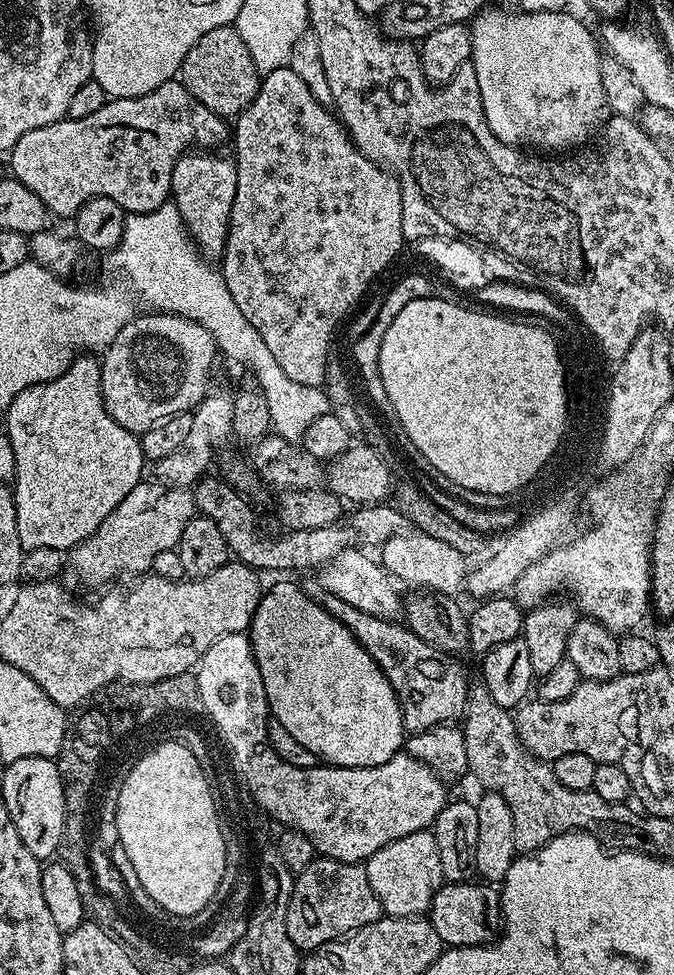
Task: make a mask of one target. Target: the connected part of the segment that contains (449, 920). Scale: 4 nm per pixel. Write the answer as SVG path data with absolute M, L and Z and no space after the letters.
M444 882L434 894L426 916L441 945L473 948L479 944L491 944L502 931L500 893L488 882Z

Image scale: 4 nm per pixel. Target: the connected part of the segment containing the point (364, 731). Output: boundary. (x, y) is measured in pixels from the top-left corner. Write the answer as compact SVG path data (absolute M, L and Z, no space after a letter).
M284 580L281 584L276 584L272 589L265 591L260 598L260 604L256 607L256 613L252 619L250 629L250 639L252 641L252 653L258 662L258 670L262 674L262 682L266 690L266 698L271 715L290 733L290 738L302 742L306 750L310 750L325 765L335 766L337 768L365 768L366 766L382 766L390 762L403 749L406 739L404 723L402 722L402 710L396 697L396 692L390 686L388 676L374 662L374 658L369 652L356 641L352 631L341 621L334 619L327 610L324 609L323 603L311 600L306 593L300 592L300 588L290 581Z

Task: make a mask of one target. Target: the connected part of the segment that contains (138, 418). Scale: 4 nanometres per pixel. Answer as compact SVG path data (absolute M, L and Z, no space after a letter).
M138 314L126 326L122 326L122 330L118 334L118 338L114 338L114 342L110 342L110 346L104 349L102 359L100 360L100 389L102 390L102 398L106 410L110 414L110 418L114 418L114 422L118 422L118 426L122 426L126 430L134 433L145 432L150 426L154 426L162 418L173 416L179 412L192 412L205 396L209 395L208 379L212 376L212 363L218 360L218 349L214 338L204 329L203 325L197 320L188 320L184 316L175 314Z

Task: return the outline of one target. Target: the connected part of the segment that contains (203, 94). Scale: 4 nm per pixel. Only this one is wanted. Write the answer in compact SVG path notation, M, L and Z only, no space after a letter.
M233 25L219 27L204 34L183 59L178 78L194 98L198 98L211 112L225 118L239 116L257 96L262 79L246 44Z

